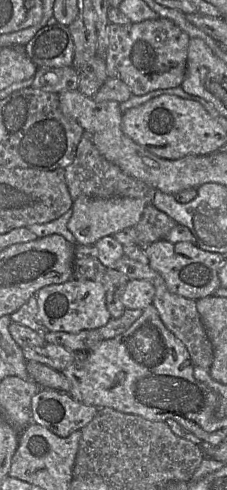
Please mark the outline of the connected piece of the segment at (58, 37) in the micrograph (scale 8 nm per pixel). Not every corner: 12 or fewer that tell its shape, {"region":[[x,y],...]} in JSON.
{"region":[[51,19],[26,44],[37,68],[73,65],[67,26]]}

